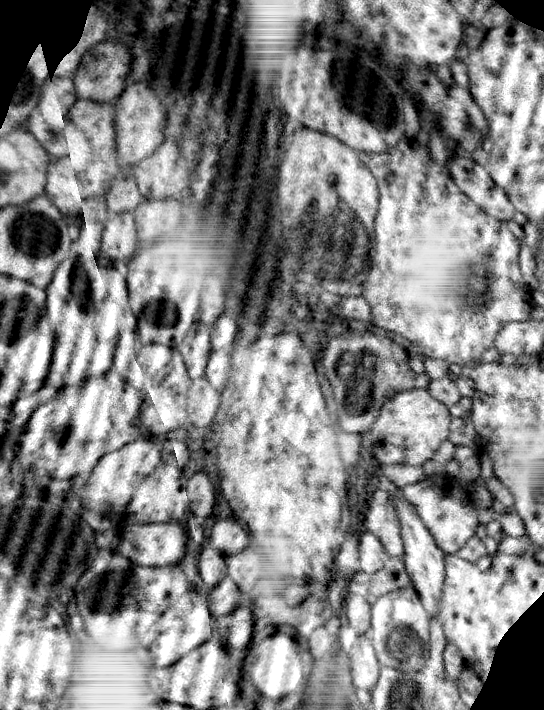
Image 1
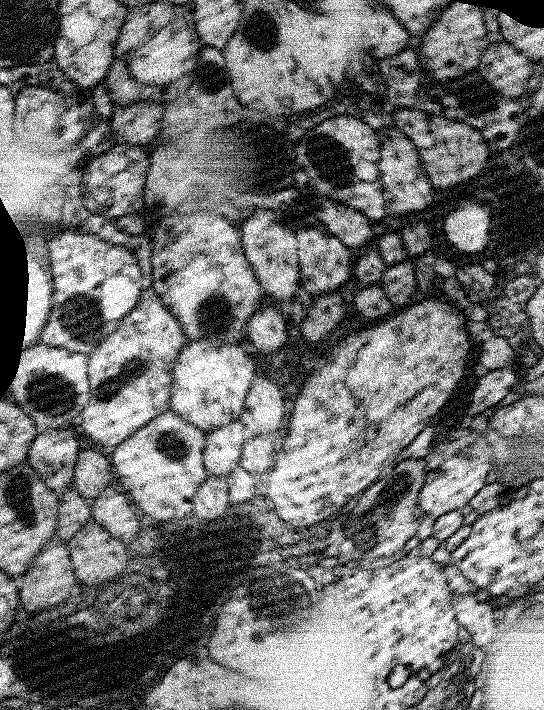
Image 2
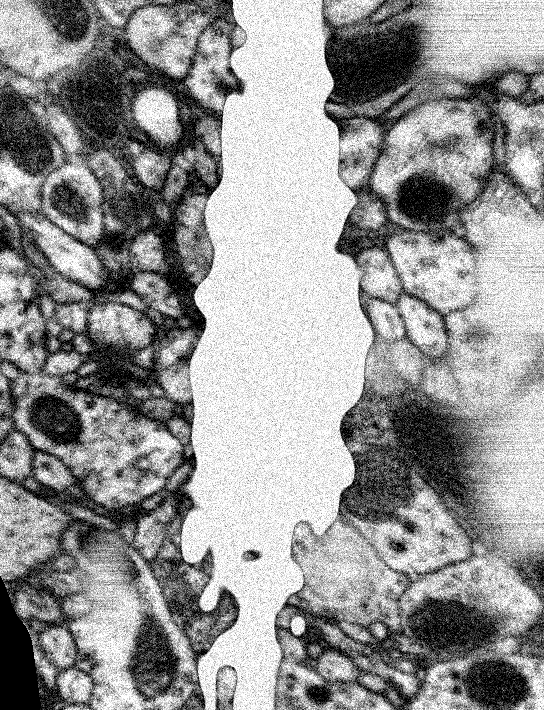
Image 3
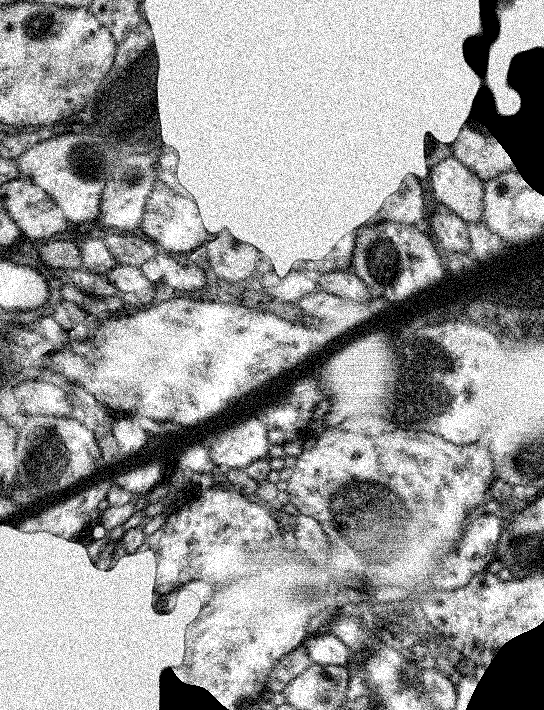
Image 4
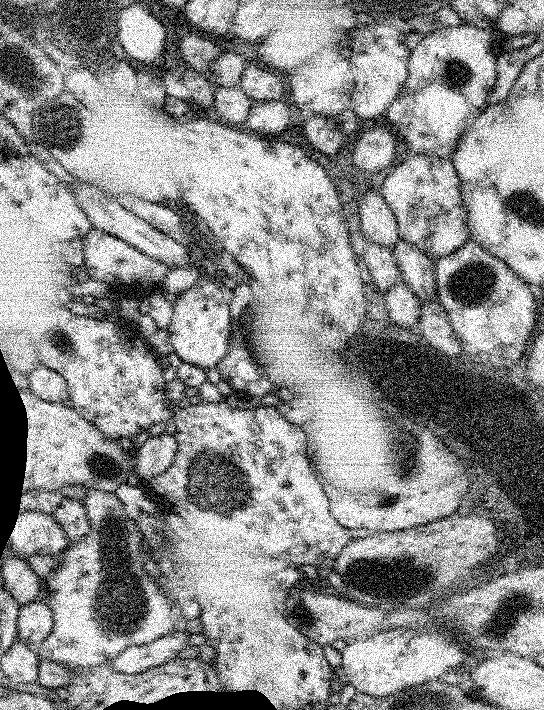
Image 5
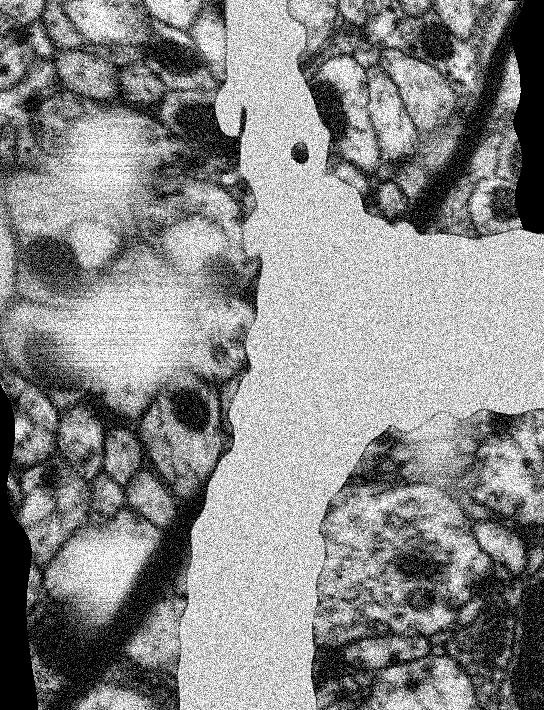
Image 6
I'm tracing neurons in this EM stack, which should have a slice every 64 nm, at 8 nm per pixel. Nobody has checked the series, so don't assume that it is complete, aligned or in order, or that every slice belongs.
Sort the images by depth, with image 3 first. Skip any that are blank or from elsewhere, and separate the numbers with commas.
3, 2, 6, 1, 5, 4

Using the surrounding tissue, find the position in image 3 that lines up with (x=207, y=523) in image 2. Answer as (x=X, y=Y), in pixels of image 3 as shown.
(x=446, y=406)

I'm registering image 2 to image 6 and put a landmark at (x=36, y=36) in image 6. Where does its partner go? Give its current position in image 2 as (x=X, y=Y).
(x=96, y=95)

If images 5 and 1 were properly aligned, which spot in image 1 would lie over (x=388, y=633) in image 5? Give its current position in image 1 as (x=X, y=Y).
(x=396, y=44)

